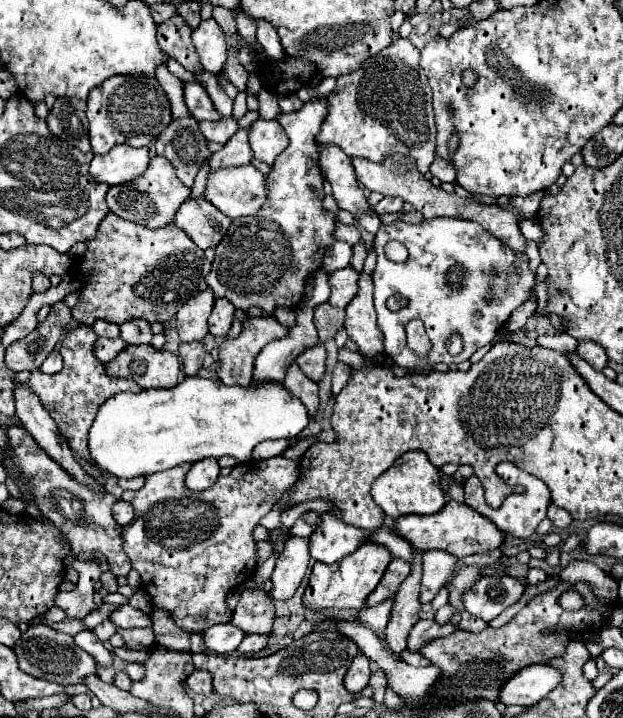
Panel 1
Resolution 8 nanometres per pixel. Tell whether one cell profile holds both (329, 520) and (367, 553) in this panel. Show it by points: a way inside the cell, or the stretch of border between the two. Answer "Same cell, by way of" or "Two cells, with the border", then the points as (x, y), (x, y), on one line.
Two cells, with the border (316, 562), (335, 564), (342, 561), (342, 558), (345, 558), (347, 555), (353, 554), (363, 543), (370, 541)

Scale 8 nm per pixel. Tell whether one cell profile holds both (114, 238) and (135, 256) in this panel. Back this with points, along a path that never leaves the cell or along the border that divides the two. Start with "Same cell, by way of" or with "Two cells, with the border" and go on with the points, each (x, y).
Same cell, by way of (126, 244)

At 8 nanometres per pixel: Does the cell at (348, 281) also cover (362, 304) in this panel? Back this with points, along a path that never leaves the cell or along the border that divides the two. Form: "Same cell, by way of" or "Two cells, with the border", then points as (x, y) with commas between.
Two cells, with the border (345, 309), (346, 306), (354, 299), (354, 296), (356, 296), (356, 294), (358, 293), (359, 274)

